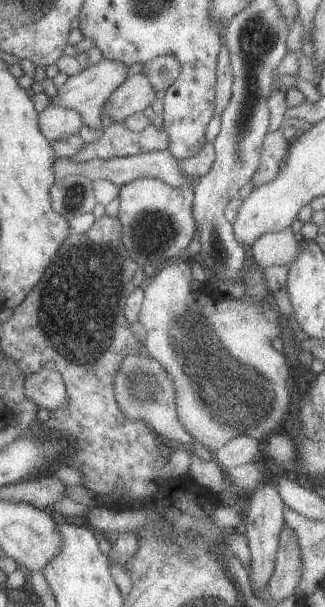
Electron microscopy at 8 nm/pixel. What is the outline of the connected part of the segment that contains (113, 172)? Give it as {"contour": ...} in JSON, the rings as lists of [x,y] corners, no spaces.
{"contour":[[[166,150],[140,152],[131,156],[112,157],[110,159],[90,159],[88,161],[74,161],[71,158],[55,158],[52,164],[52,173],[56,180],[62,179],[65,175],[74,174],[86,177],[91,182],[96,180],[108,180],[117,186],[122,186],[133,179],[156,178],[164,181],[170,187],[180,187],[180,185],[192,184],[190,179],[181,175],[178,169],[178,160],[174,159],[170,152]]]}

